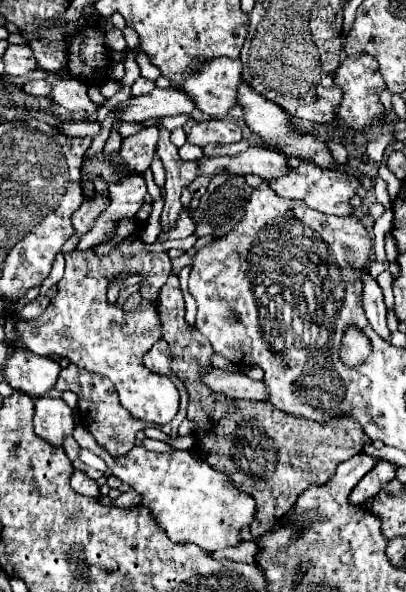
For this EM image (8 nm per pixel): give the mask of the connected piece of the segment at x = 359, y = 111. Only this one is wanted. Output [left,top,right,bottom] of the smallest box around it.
[336,55,386,131]

